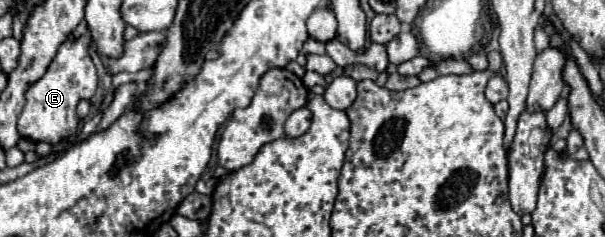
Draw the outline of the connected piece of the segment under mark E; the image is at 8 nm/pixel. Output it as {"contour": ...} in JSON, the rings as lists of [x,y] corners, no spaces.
{"contour":[[[68,35],[68,39],[58,47],[54,59],[50,61],[42,79],[26,89],[26,105],[18,119],[18,133],[30,141],[48,141],[52,145],[60,143],[78,131],[76,105],[84,97],[92,97],[98,87],[96,67],[88,53],[92,39],[90,35],[80,35],[78,39]]]}

